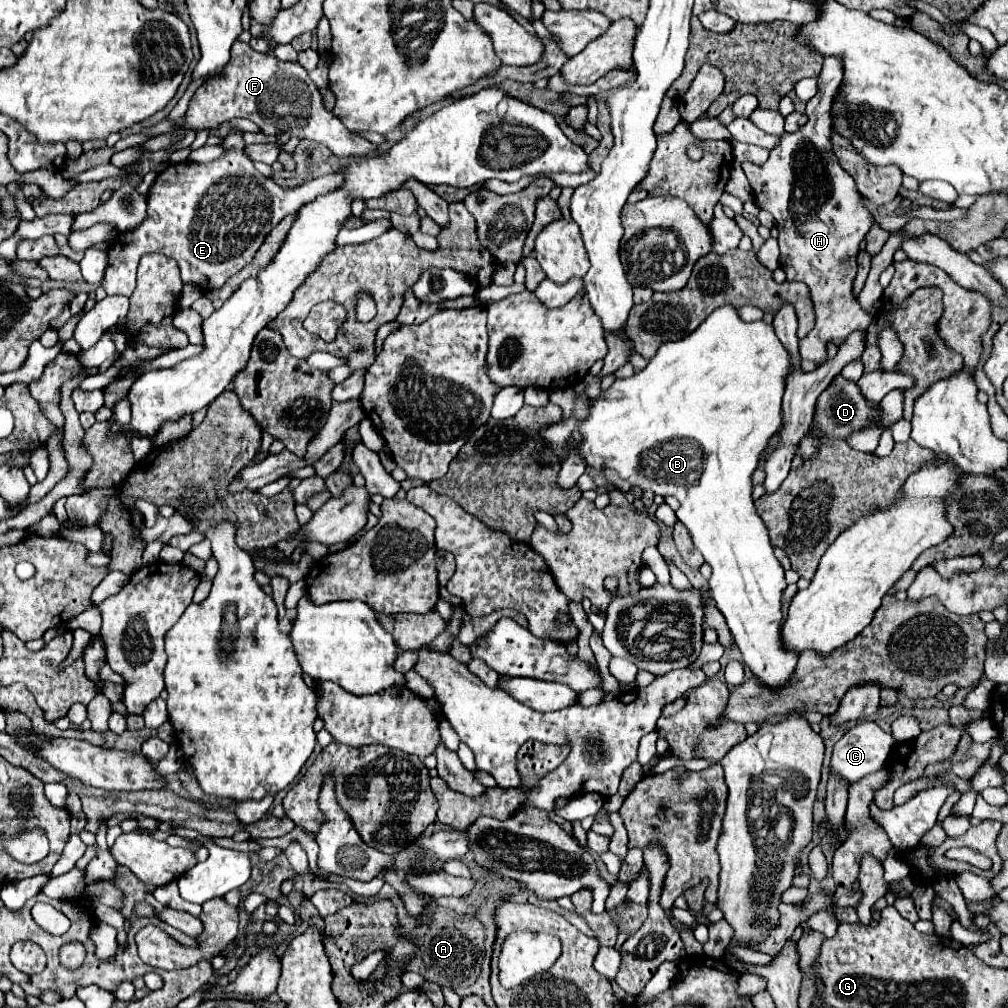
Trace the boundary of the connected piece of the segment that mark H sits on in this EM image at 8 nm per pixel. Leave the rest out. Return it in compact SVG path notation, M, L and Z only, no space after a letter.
M825 59L823 71L819 75L817 95L807 101L807 125L803 125L797 133L783 133L779 143L771 149L771 155L765 165L757 167L753 163L743 163L743 171L753 187L753 195L761 209L769 211L779 229L779 247L781 259L779 265L787 273L789 281L803 281L811 291L811 299L815 303L817 323L813 331L799 341L799 353L803 359L811 359L817 363L825 361L825 345L829 339L839 337L845 339L851 331L865 331L871 325L871 315L867 315L861 305L851 297L853 279L857 275L857 253L863 237L871 229L873 215L865 209L861 195L855 187L853 177L839 165L833 147L831 147L831 131L829 131L829 111L831 99L839 89L843 79L843 71L839 71L839 59Z

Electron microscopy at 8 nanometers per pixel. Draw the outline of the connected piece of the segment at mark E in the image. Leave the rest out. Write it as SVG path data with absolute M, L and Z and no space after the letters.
M239 131L227 135L223 145L227 153L207 165L179 163L157 175L147 193L147 221L135 231L115 237L115 243L107 251L109 267L103 279L107 295L129 297L133 293L137 263L145 253L173 257L183 271L183 283L195 283L207 291L221 287L231 275L253 263L263 239L285 215L295 213L303 203L323 193L341 189L345 181L343 173L323 175L295 187L293 197L257 173L251 159L243 155L245 143Z

